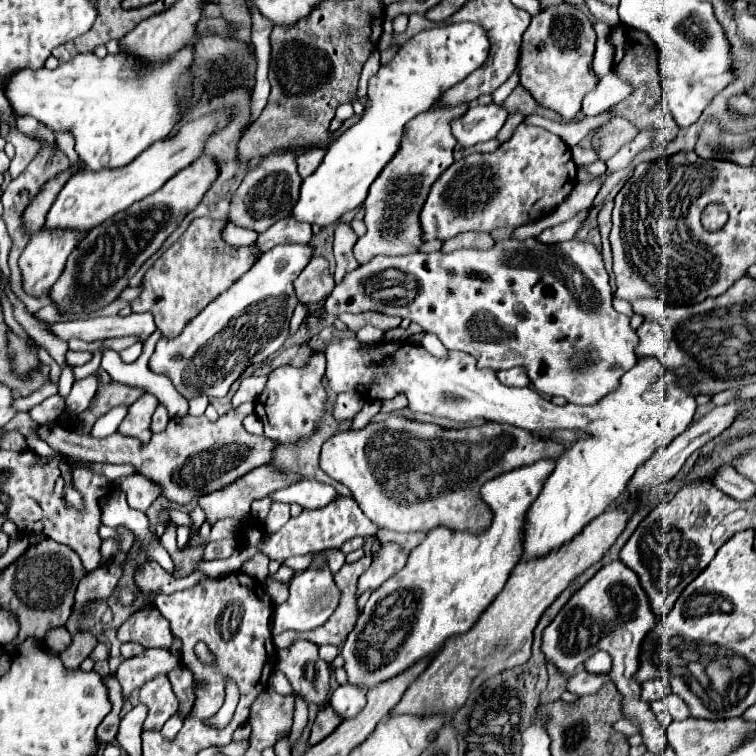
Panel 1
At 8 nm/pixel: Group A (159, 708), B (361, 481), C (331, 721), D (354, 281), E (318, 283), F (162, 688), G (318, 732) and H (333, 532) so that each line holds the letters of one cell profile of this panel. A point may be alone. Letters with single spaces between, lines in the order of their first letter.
A F
B
C G
D
E
H

